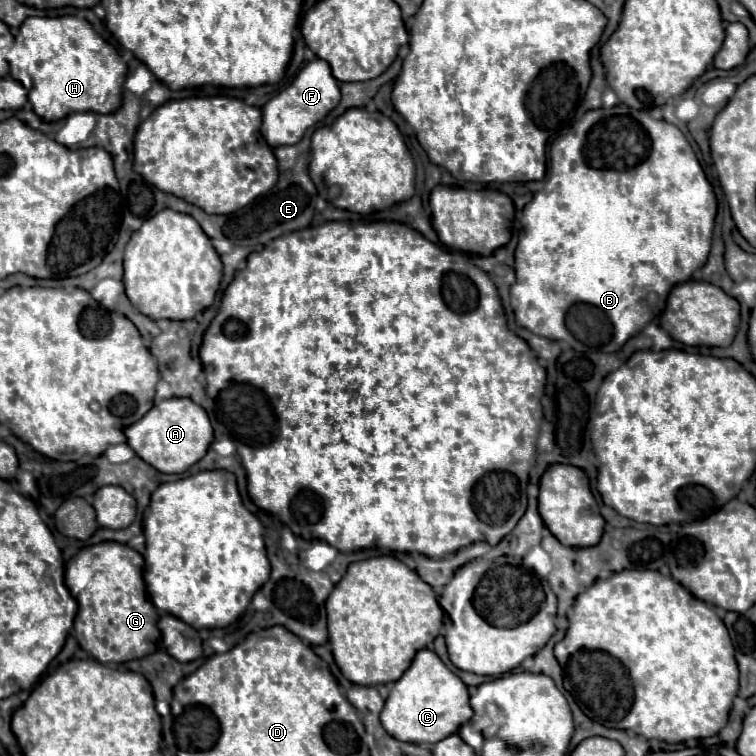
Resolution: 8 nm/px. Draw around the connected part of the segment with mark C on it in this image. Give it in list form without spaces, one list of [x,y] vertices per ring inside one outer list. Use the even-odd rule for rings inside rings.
[[[421,649],[417,651],[411,667],[403,673],[403,677],[393,683],[391,693],[381,711],[381,723],[385,731],[397,741],[433,745],[439,739],[457,733],[459,727],[471,719],[471,715],[473,709],[469,705],[467,685],[445,667],[437,653]]]

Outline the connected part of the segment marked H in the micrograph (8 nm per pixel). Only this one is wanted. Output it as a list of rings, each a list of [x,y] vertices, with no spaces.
[[[73,15],[27,19],[19,27],[7,61],[11,77],[28,90],[29,103],[43,121],[85,111],[113,113],[121,105],[127,65],[115,47],[103,41],[85,19]]]

